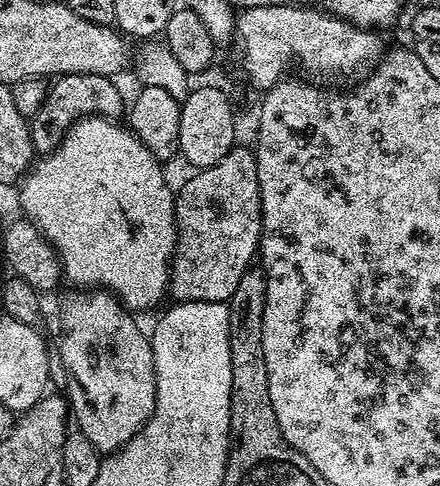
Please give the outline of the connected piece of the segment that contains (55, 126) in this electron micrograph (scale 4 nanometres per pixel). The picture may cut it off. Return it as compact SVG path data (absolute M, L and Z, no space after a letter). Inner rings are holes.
M63 74L54 77L52 82L43 104L31 120L33 148L38 155L51 153L65 139L69 127L79 118L96 116L117 120L126 113L127 98L121 95L121 90L113 83L116 81L112 77L104 74Z

